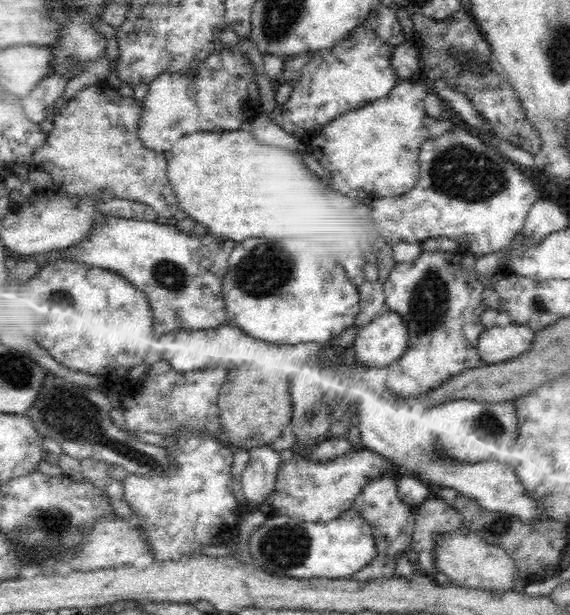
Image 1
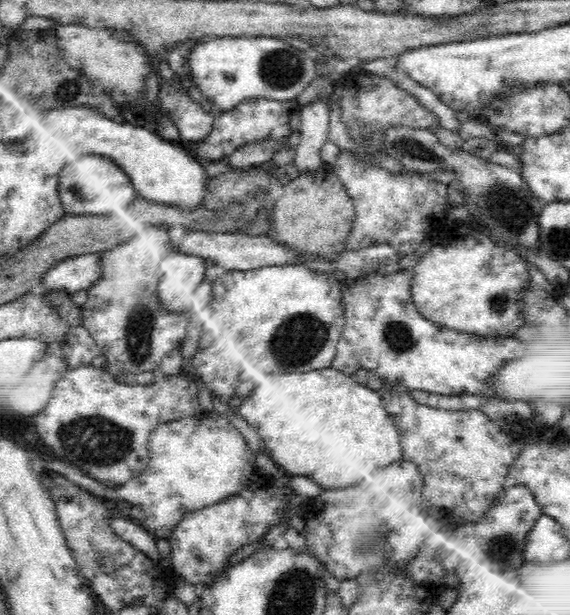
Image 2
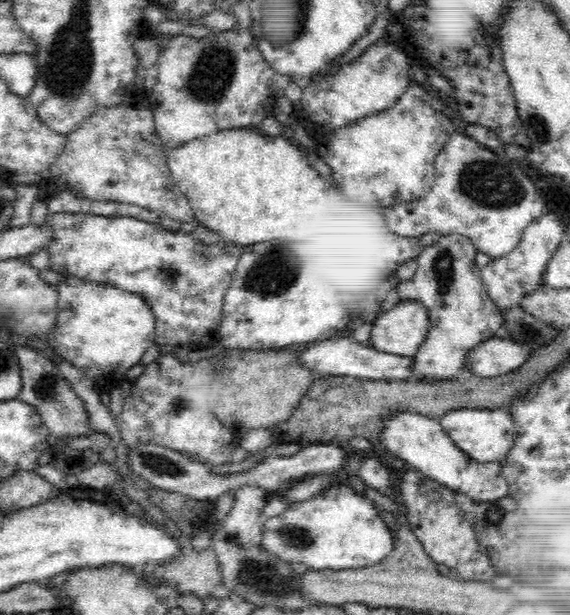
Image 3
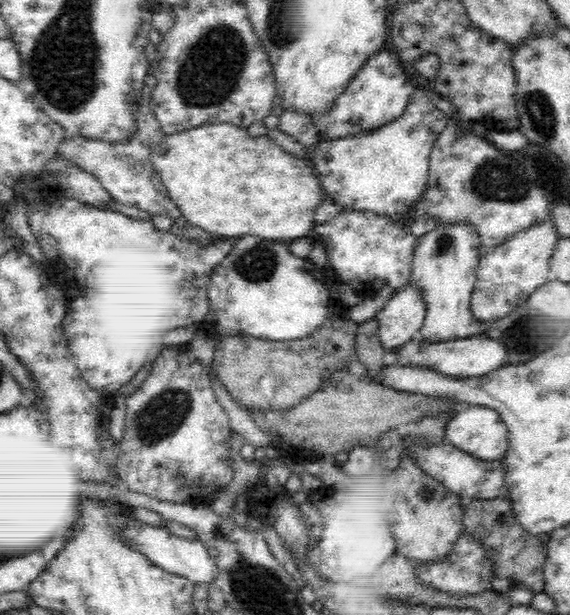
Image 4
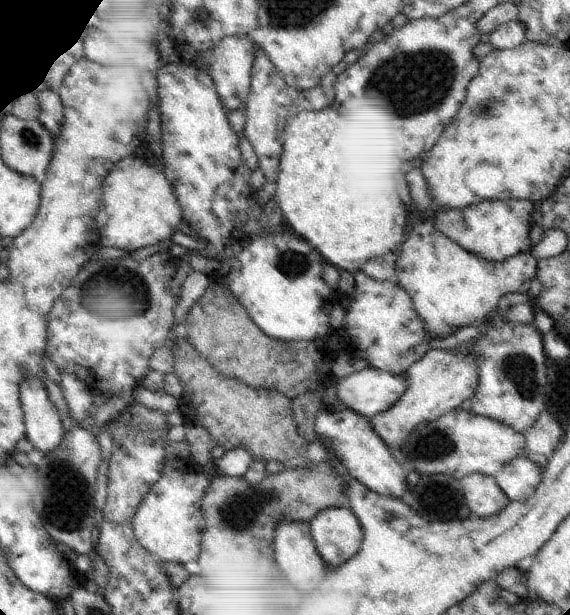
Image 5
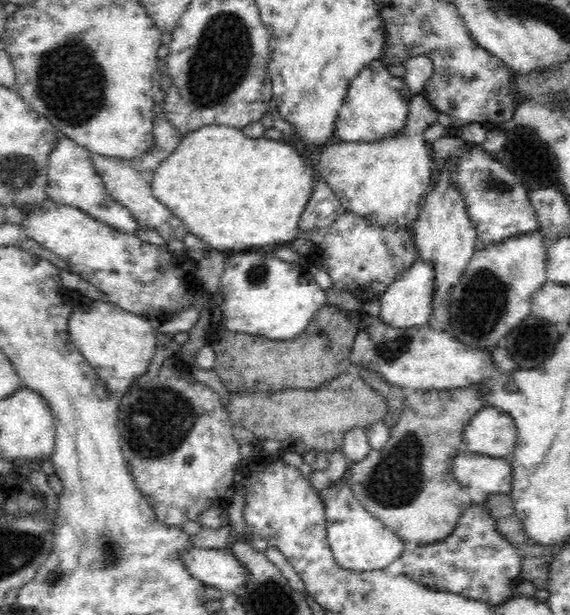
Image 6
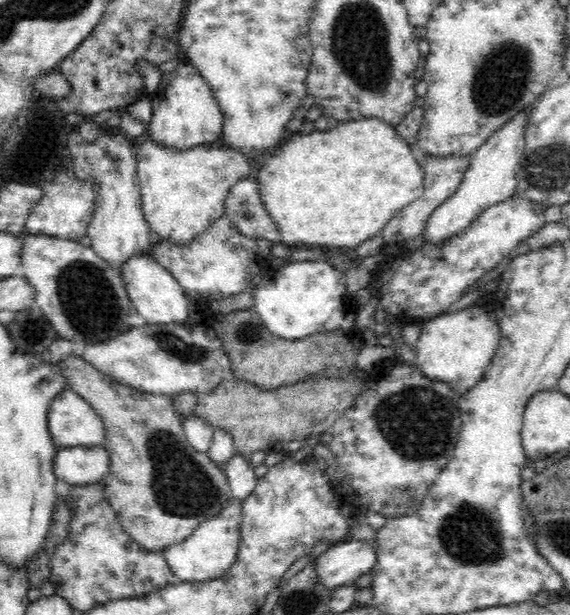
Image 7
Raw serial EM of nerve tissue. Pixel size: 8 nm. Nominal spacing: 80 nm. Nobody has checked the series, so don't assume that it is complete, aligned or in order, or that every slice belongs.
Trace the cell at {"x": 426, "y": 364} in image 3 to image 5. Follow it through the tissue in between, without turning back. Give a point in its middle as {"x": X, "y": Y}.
{"x": 444, "y": 379}

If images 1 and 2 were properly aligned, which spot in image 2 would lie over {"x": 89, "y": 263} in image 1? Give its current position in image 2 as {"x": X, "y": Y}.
{"x": 472, "y": 345}

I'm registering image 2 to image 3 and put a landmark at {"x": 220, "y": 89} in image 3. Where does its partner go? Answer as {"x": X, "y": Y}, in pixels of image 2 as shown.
{"x": 360, "y": 527}

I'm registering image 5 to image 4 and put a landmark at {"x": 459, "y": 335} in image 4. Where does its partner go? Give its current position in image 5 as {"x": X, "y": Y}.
{"x": 389, "y": 448}

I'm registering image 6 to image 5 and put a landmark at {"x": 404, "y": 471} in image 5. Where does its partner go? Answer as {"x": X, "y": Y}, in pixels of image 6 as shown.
{"x": 485, "y": 344}

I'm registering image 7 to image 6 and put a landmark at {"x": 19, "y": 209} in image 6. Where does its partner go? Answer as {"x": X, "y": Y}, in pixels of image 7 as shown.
{"x": 544, "y": 205}

